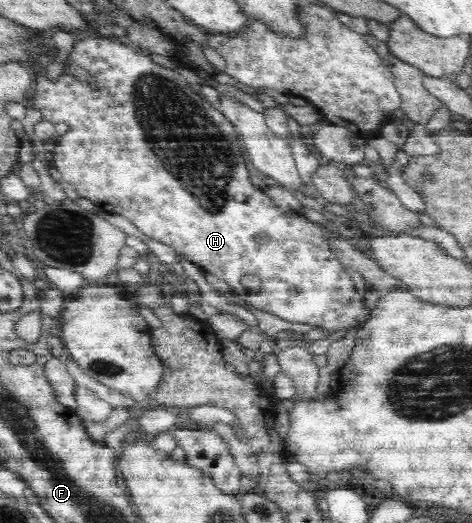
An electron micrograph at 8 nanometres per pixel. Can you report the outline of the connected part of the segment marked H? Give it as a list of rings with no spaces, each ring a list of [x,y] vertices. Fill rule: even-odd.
[[[76,37],[72,52],[69,54],[72,62],[76,66],[82,66],[89,74],[95,75],[95,85],[84,84],[78,78],[70,78],[70,74],[62,73],[57,80],[50,80],[46,76],[46,69],[38,67],[37,70],[32,70],[34,76],[33,88],[34,96],[30,104],[36,109],[42,111],[44,120],[52,123],[64,122],[68,124],[69,130],[62,136],[57,136],[54,140],[51,150],[53,153],[53,162],[56,170],[60,172],[62,180],[72,184],[78,196],[90,200],[96,206],[104,206],[106,212],[112,214],[120,214],[124,218],[128,218],[139,231],[144,235],[159,241],[162,244],[172,246],[180,256],[184,256],[188,261],[206,268],[211,275],[218,279],[225,280],[232,287],[233,296],[247,305],[264,311],[272,312],[272,315],[280,316],[288,322],[300,322],[300,324],[310,324],[316,328],[324,328],[324,330],[342,330],[342,328],[350,328],[354,324],[363,324],[367,320],[368,308],[364,306],[364,302],[360,300],[360,296],[356,294],[356,290],[352,288],[352,280],[348,276],[348,272],[342,268],[344,266],[341,261],[333,254],[331,250],[331,242],[329,242],[329,234],[327,234],[324,226],[316,222],[310,222],[306,217],[298,217],[298,215],[288,215],[280,205],[277,205],[264,192],[264,190],[254,187],[250,181],[250,172],[244,161],[242,142],[238,136],[236,127],[224,116],[224,113],[215,109],[204,99],[202,95],[198,95],[190,86],[190,82],[178,73],[178,69],[167,69],[160,64],[152,61],[150,54],[144,53],[142,50],[132,48],[130,45],[123,44],[111,40],[111,37],[100,37],[78,39]],[[266,232],[268,242],[266,244],[258,244],[256,236]],[[246,274],[258,274],[262,280],[262,288],[258,292],[254,292],[254,296],[248,294],[248,290],[244,288],[240,280]]]

